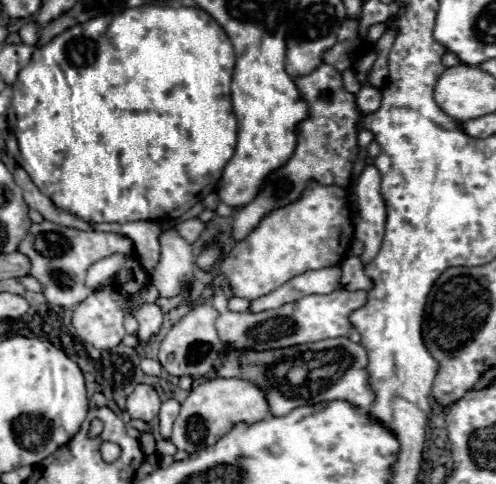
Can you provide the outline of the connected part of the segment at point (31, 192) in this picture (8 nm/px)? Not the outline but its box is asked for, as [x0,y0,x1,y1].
[16,165,92,231]

